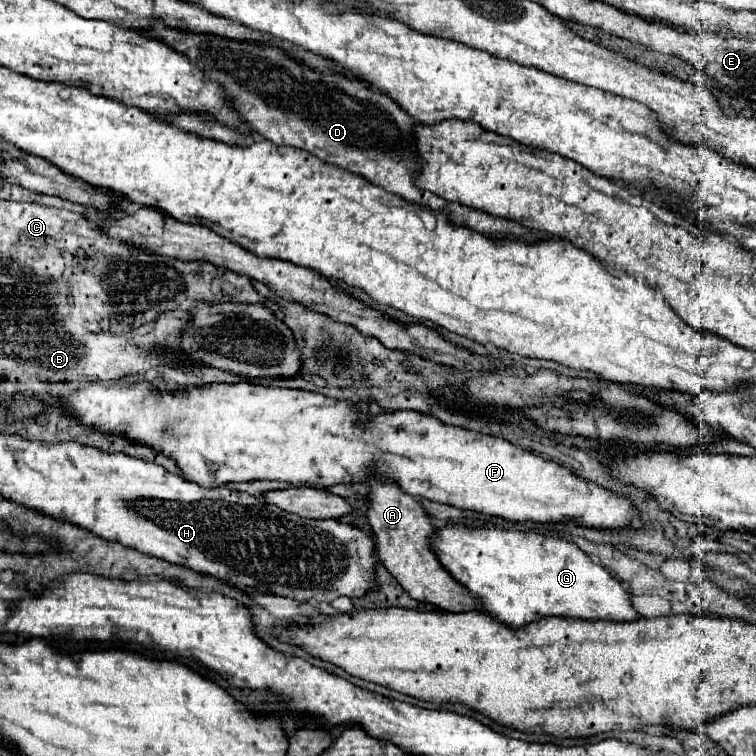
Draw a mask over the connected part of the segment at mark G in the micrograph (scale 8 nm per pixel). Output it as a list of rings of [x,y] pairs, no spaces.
[[[447,526],[435,532],[433,552],[443,568],[479,600],[477,610],[509,628],[527,626],[539,616],[613,622],[641,618],[621,582],[573,542],[561,538],[501,528]]]

